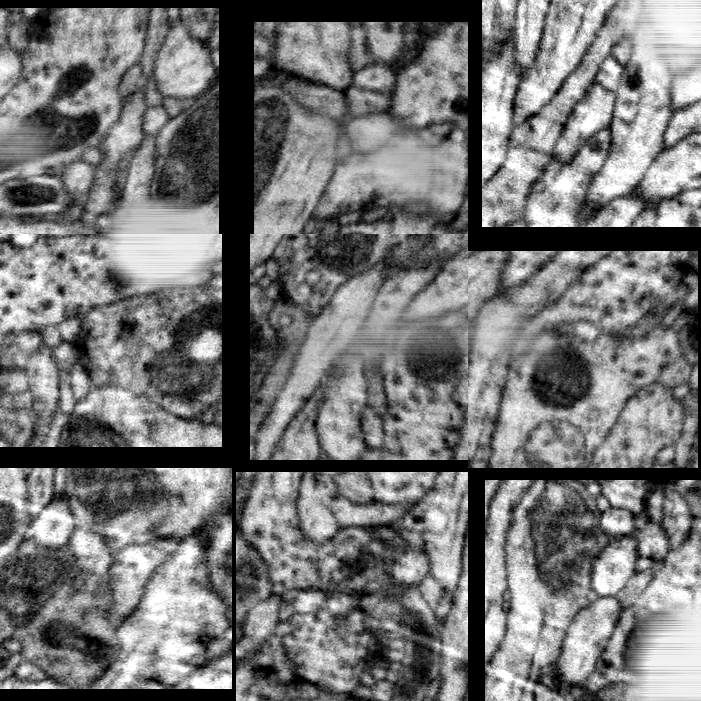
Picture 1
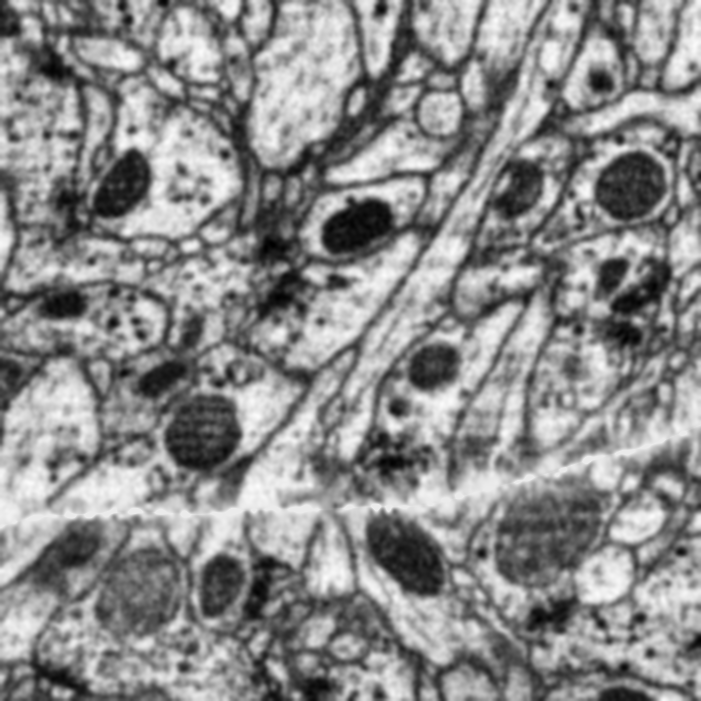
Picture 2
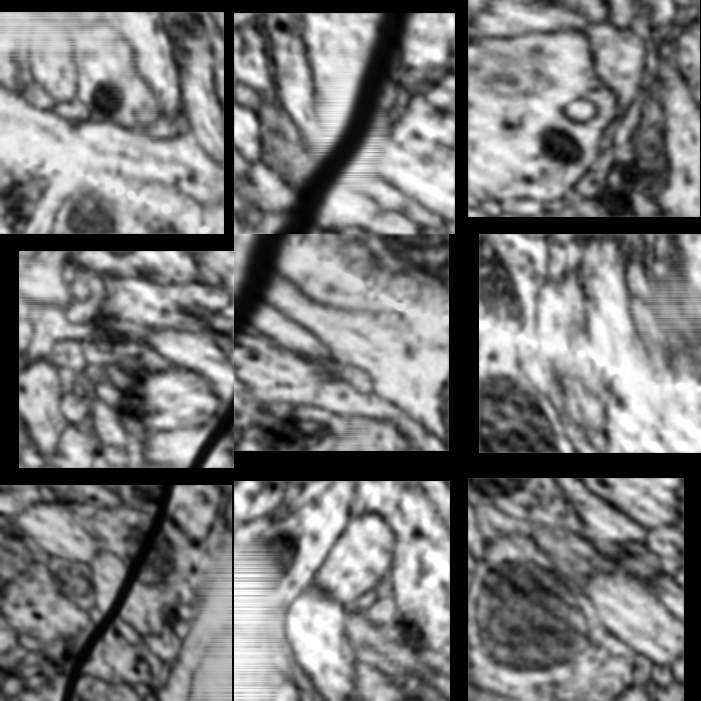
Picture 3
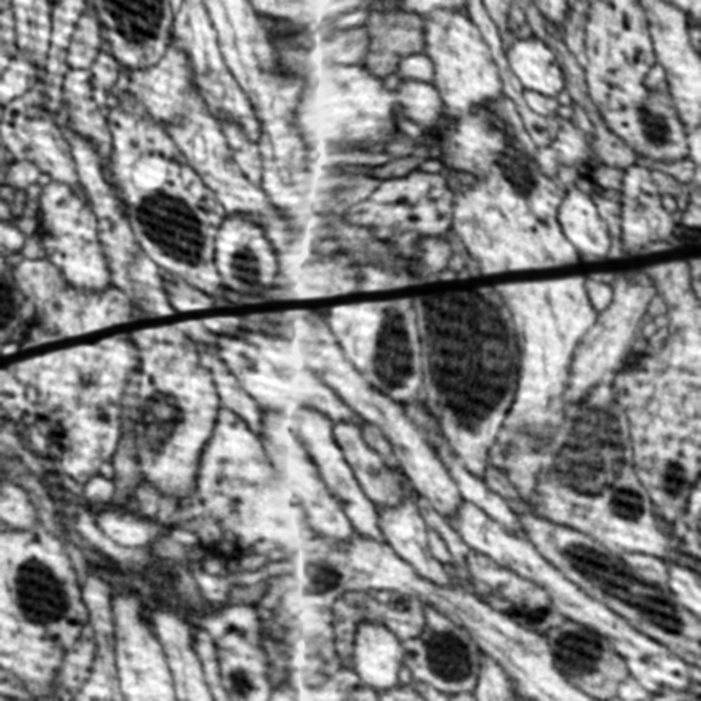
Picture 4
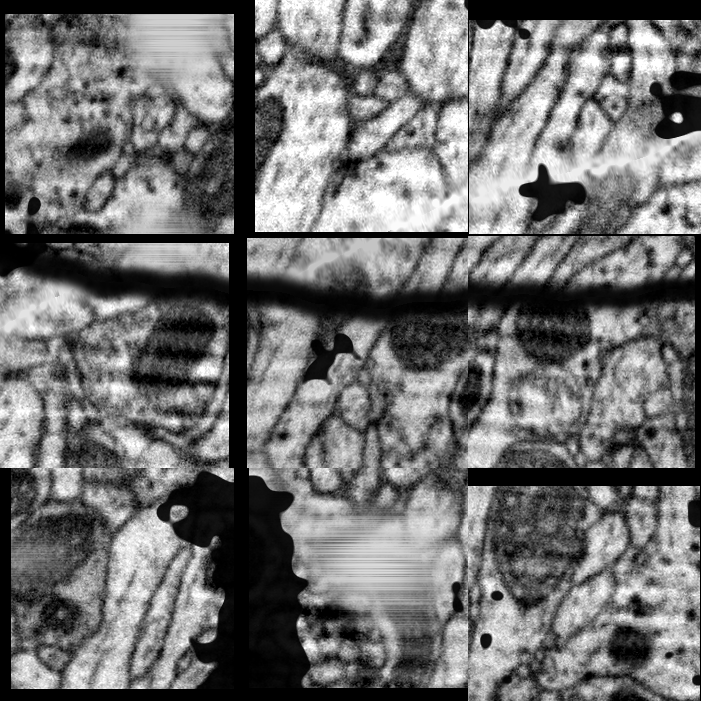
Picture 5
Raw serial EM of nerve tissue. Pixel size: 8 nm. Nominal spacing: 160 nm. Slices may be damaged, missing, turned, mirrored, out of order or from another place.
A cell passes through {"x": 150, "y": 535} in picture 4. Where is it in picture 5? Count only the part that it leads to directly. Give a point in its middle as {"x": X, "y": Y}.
{"x": 604, "y": 541}

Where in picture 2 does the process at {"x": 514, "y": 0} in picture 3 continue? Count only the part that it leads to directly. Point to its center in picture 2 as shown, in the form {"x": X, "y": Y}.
{"x": 109, "y": 54}

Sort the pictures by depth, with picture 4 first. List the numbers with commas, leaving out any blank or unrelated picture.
4, 1, 5, 2, 3

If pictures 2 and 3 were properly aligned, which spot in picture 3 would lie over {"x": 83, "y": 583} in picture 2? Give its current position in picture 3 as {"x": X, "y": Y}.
{"x": 587, "y": 602}

